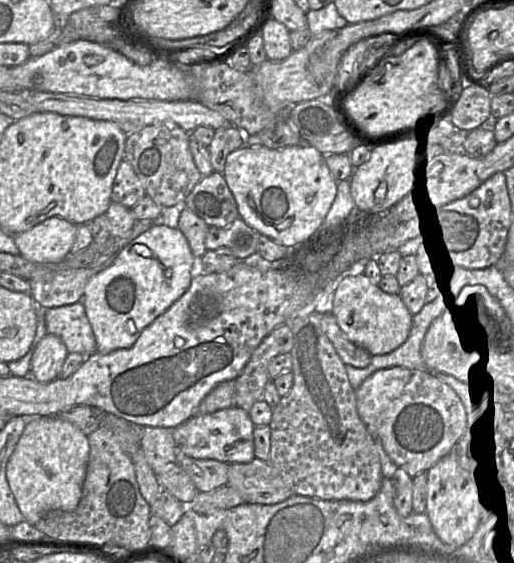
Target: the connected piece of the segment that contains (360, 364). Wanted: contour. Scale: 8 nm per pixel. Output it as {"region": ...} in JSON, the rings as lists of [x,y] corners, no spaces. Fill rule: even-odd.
{"region":[[[332,313],[321,314],[321,327],[345,364],[356,368],[365,368],[369,365],[372,355],[348,339]]]}

